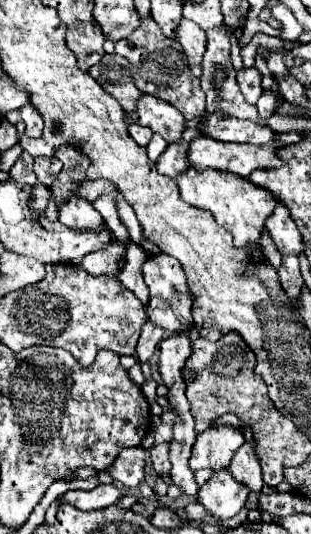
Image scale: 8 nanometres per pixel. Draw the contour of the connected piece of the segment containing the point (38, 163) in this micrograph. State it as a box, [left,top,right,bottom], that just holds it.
[34,156,62,188]

